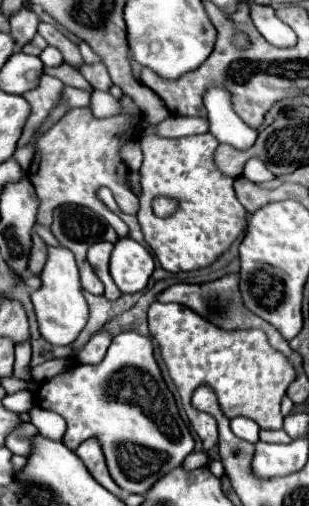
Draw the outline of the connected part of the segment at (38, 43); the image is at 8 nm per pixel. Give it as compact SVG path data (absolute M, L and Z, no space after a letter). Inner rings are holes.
M36 35L28 45L22 47L22 53L26 53L26 55L40 55L46 47L48 47L48 43L44 41L44 37Z

